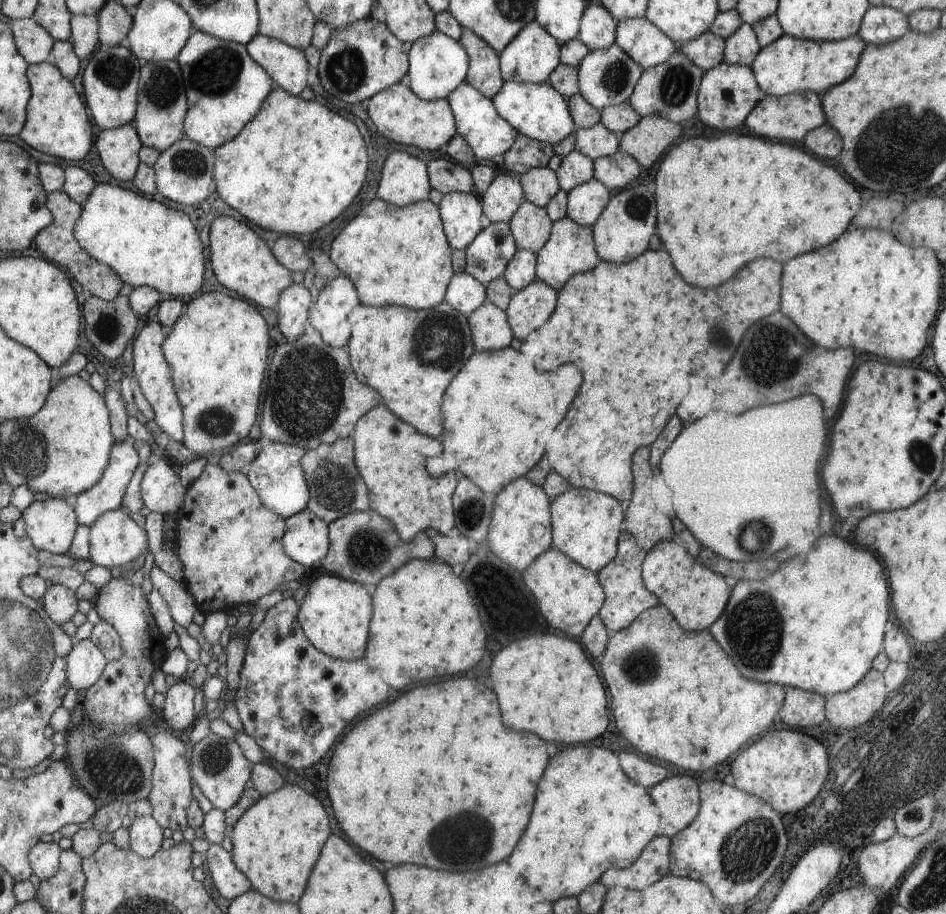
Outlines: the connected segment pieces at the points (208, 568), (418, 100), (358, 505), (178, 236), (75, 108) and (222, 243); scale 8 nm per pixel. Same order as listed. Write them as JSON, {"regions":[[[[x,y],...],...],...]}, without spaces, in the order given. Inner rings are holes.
{"regions":[[[[212,459],[204,467],[202,474],[188,487],[186,502],[176,514],[175,551],[182,562],[184,586],[193,596],[196,608],[205,615],[217,610],[227,612],[237,604],[255,602],[265,594],[277,590],[284,582],[300,582],[305,578],[305,566],[292,560],[283,547],[287,519],[264,506],[248,476],[240,471],[228,471]]],[[[407,82],[393,84],[370,98],[368,114],[380,134],[405,146],[416,146],[420,150],[444,149],[456,134],[458,125],[450,101],[446,99],[426,100],[412,92]]],[[[352,436],[336,439],[334,443],[320,443],[318,447],[309,448],[300,458],[300,464],[306,477],[309,490],[307,509],[321,521],[328,524],[341,516],[371,508],[368,487],[361,479],[358,465],[355,463],[355,440]]],[[[100,183],[82,205],[75,237],[93,257],[115,269],[133,287],[149,286],[174,297],[192,296],[200,290],[206,258],[204,246],[188,214],[150,202],[130,190]]],[[[48,62],[32,64],[32,68],[27,68],[27,73],[32,76],[32,108],[27,108],[28,128],[21,132],[21,138],[28,146],[56,158],[72,162],[84,158],[94,142],[92,124],[74,83],[66,80],[58,67]]],[[[226,215],[214,218],[214,224],[208,226],[206,236],[210,238],[208,242],[211,256],[210,274],[214,270],[218,282],[226,286],[230,292],[236,292],[258,306],[276,309],[279,296],[290,287],[292,280],[286,267],[272,256],[266,242],[254,230],[250,230],[244,222],[238,222]]]]}

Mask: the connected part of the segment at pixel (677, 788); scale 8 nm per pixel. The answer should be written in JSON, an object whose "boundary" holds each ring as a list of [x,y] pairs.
{"boundary":[[[672,776],[655,784],[656,800],[660,800],[660,816],[664,816],[664,836],[672,838],[694,822],[699,814],[698,782],[690,776]]]}

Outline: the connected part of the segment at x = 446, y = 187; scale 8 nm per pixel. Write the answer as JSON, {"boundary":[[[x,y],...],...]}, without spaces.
{"boundary":[[[436,158],[428,162],[430,169],[432,188],[439,190],[442,194],[449,192],[472,193],[475,192],[474,177],[470,172],[446,158]]]}

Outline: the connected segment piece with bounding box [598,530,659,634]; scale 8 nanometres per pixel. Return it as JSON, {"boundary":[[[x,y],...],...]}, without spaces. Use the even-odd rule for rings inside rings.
{"boundary":[[[625,530],[620,535],[620,556],[615,556],[602,570],[598,572],[600,584],[605,592],[605,601],[599,610],[599,617],[607,625],[611,634],[620,629],[630,627],[639,616],[649,608],[659,605],[659,597],[652,594],[643,583],[641,566],[646,551],[640,548],[638,541]]]}

